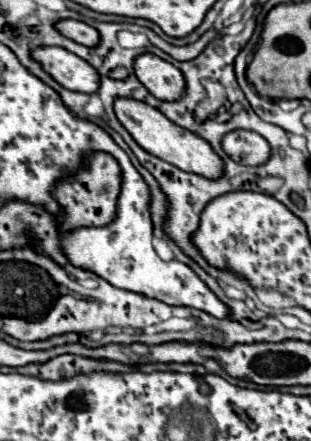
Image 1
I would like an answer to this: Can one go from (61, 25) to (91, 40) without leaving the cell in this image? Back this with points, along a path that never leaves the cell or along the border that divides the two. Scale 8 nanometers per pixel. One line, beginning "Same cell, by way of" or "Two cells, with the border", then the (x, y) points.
Same cell, by way of (87, 39)

